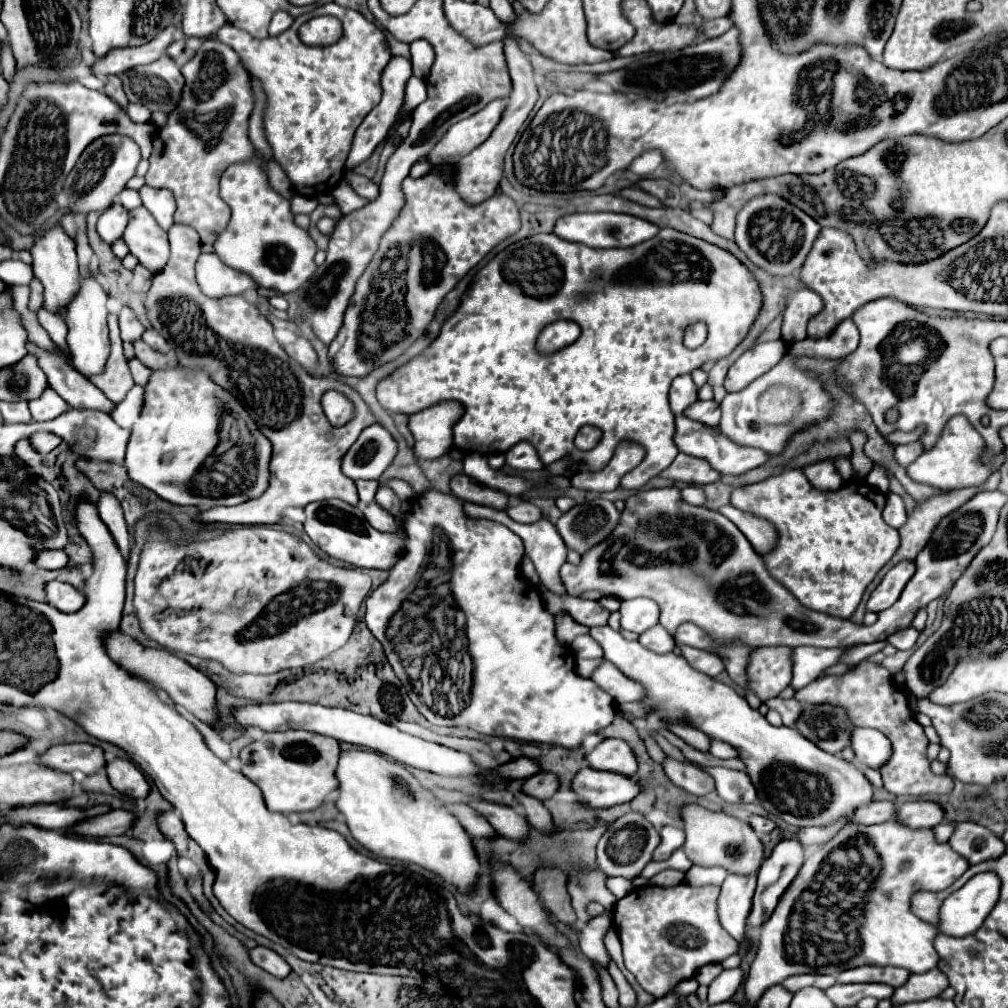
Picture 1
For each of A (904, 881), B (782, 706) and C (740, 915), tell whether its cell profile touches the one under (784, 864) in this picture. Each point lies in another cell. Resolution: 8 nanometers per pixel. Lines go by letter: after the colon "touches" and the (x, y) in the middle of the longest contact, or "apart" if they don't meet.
A: touches (785, 890)
B: apart
C: touches (751, 900)

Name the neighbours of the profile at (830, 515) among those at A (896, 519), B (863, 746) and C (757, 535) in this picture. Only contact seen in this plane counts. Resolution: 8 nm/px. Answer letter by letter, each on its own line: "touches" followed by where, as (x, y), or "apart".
A: touches (883, 518)
B: apart
C: touches (760, 518)

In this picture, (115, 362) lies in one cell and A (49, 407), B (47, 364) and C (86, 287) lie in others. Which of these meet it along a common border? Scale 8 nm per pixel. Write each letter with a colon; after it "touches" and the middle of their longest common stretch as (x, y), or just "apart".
A: apart
B: touches (100, 389)
C: touches (109, 348)

